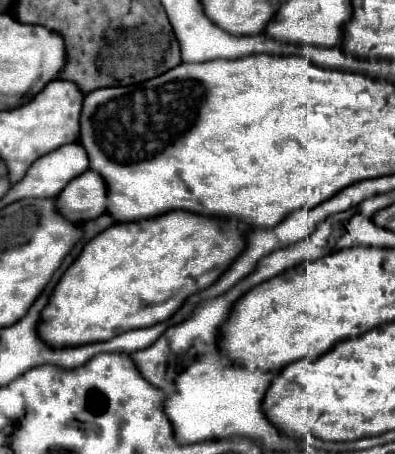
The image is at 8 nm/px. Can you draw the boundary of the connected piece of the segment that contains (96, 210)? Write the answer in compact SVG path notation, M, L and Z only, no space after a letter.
M85 171L57 195L57 211L73 221L85 223L105 211L105 183L93 171Z

